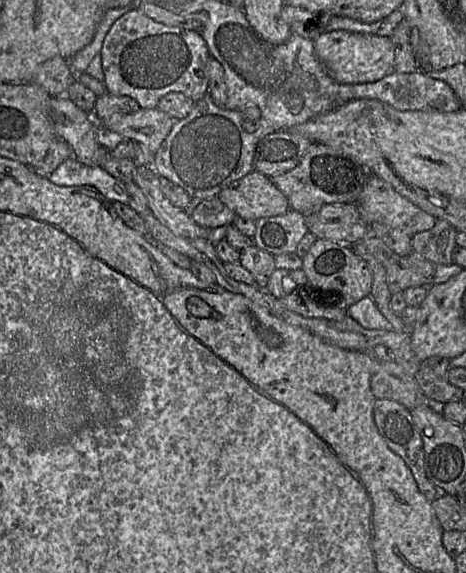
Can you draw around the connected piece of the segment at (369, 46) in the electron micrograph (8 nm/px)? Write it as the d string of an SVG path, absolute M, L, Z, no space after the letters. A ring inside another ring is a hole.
M337 30L322 33L314 40L314 46L325 71L341 84L373 83L394 72L394 45L390 37Z

